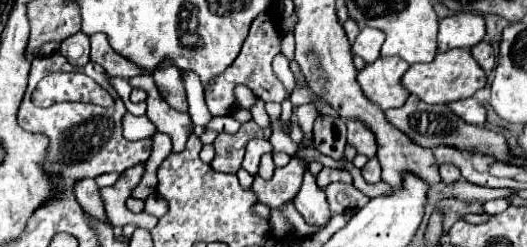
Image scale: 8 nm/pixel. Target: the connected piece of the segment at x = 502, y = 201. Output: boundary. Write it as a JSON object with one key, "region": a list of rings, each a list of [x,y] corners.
{"region":[[[498,198],[487,201],[484,204],[483,212],[486,214],[497,214],[505,211],[510,206],[506,198]]]}

